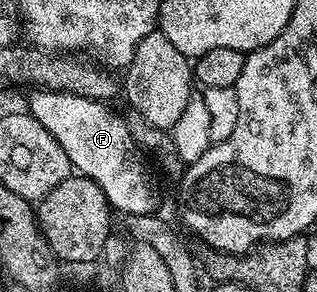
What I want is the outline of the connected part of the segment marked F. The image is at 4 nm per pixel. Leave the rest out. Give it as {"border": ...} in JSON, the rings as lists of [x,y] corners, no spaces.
{"border":[[[36,90],[26,105],[27,111],[66,150],[73,169],[79,175],[90,178],[106,194],[108,207],[125,217],[151,216],[156,208],[156,184],[148,173],[145,153],[130,134],[128,121],[122,115],[111,112],[103,100],[82,98],[78,94],[65,92],[46,92]]]}

